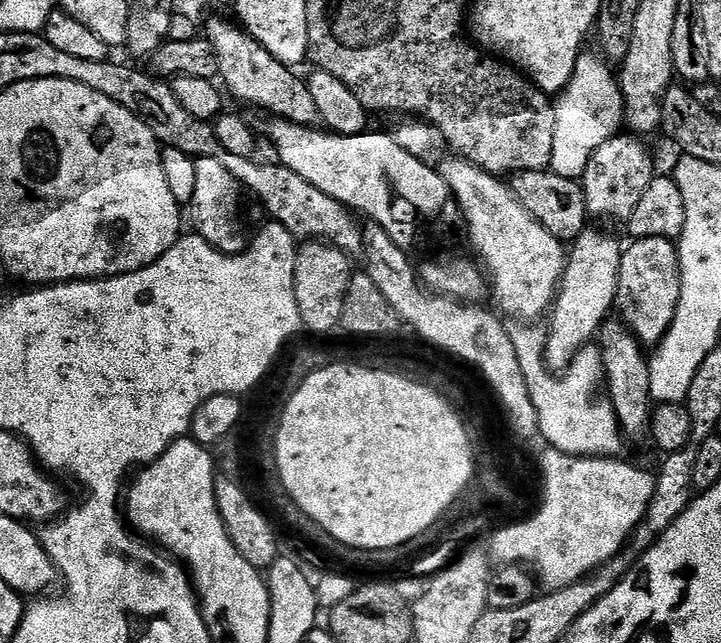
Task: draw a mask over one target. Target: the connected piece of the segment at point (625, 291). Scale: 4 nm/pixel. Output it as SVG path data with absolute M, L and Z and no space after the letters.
M642 238L629 245L622 252L614 308L641 345L655 346L668 332L678 310L680 254L677 245L666 238Z

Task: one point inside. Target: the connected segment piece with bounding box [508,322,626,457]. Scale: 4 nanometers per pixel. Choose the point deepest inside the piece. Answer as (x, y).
(571, 419)

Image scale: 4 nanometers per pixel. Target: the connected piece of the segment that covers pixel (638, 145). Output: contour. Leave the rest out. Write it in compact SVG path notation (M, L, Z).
M620 132L594 152L580 181L591 217L612 218L626 222L638 206L639 199L656 175L656 169L646 152L645 144L638 136Z

